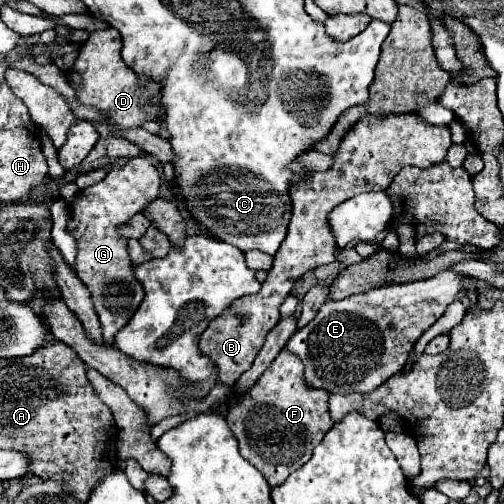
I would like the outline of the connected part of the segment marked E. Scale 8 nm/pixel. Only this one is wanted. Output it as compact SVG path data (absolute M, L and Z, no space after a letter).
M445 270L427 280L399 286L381 286L345 300L327 300L309 326L299 328L285 348L305 364L305 382L329 394L373 392L393 374L401 372L419 336L457 298L465 282L479 280L467 274Z

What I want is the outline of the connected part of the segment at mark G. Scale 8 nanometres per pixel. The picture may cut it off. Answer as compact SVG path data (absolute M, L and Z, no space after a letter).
M139 156L131 158L127 164L113 166L101 182L81 190L69 206L67 230L77 240L77 276L91 292L105 344L113 344L115 334L129 324L143 302L143 288L131 272L131 258L125 246L127 240L117 234L117 226L155 200L159 196L159 186L159 170L145 156Z

